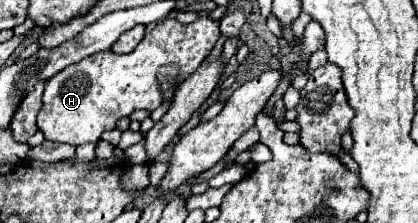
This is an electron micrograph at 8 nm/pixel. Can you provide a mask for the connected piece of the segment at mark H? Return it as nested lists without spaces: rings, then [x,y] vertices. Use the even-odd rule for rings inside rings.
[[[207,16],[197,18],[191,24],[181,24],[175,18],[165,18],[145,34],[139,46],[129,54],[115,54],[111,50],[91,54],[53,78],[47,80],[43,92],[43,106],[37,114],[37,126],[43,132],[45,140],[65,142],[65,144],[85,144],[99,142],[101,134],[113,130],[117,120],[129,116],[135,110],[149,110],[161,106],[163,96],[157,86],[157,72],[165,64],[179,64],[181,76],[187,78],[219,38],[219,22],[209,20]]]

